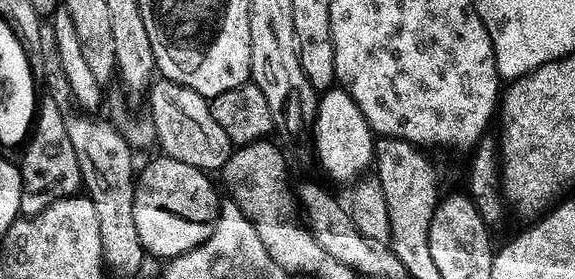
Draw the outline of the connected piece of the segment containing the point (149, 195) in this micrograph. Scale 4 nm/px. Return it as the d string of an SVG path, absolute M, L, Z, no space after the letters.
M160 157L149 163L137 176L137 192L135 193L135 225L139 229L139 241L143 241L146 252L157 259L172 261L199 249L213 235L213 228L221 210L222 200L217 199L217 191L208 174L191 165L183 165L183 161L175 161L168 157Z

